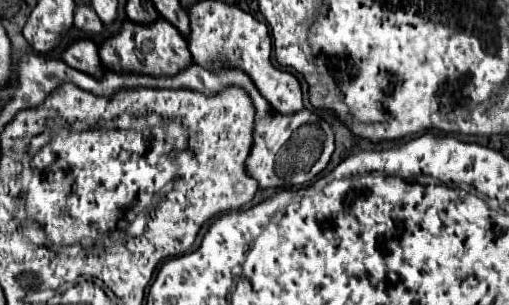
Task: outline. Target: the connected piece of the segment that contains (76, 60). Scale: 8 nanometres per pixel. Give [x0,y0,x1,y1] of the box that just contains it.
[62,39,102,77]

